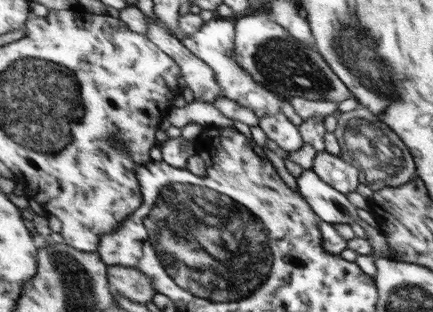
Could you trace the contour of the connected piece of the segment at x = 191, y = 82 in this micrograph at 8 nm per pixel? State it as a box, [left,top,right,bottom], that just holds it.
[145,19,223,103]

